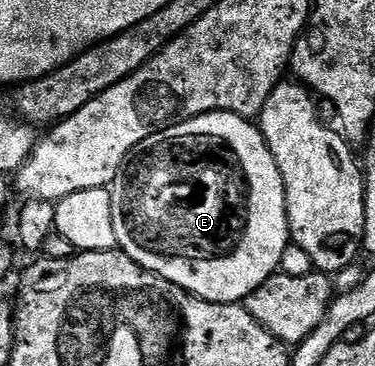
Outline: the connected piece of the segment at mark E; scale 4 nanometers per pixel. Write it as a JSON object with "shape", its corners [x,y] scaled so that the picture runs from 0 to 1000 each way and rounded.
{"shape":[[[565,303],[525,314],[515,325],[485,325],[464,336],[459,347],[440,347],[416,369],[392,374],[336,434],[323,475],[301,492],[296,516],[304,527],[301,601],[307,604],[312,675],[381,735],[565,828],[643,828],[651,822],[667,801],[699,784],[747,732],[755,680],[765,680],[776,661],[765,549],[744,451],[733,451],[733,429],[701,374],[693,344],[675,325],[651,325],[645,314],[629,314],[613,303]]]}

